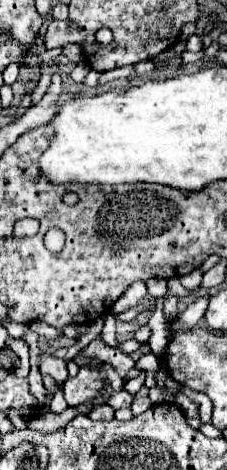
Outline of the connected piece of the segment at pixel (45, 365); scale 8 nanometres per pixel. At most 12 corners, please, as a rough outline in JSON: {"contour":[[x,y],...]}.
{"contour":[[42,351],[40,373],[50,375],[58,385],[69,378],[68,359]]}

